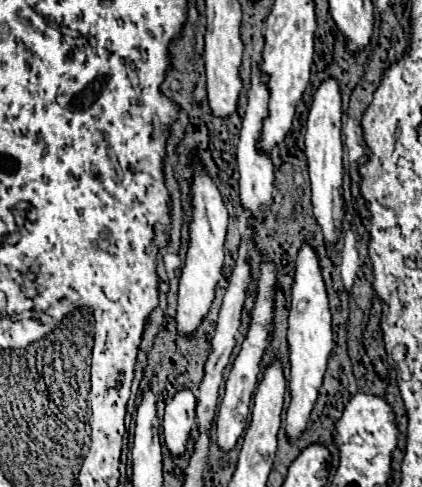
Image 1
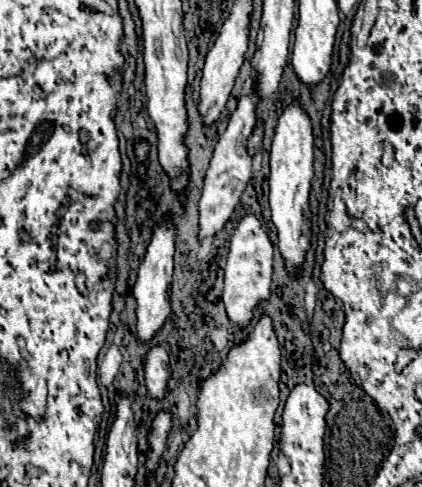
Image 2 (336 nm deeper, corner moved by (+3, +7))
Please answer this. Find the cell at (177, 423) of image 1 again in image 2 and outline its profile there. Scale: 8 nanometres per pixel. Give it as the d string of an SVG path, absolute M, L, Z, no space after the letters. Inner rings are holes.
M155 345L147 351L145 361L143 361L143 373L145 373L145 383L149 393L159 399L165 395L167 389L167 379L171 375L169 369L169 357L167 351L161 345Z

